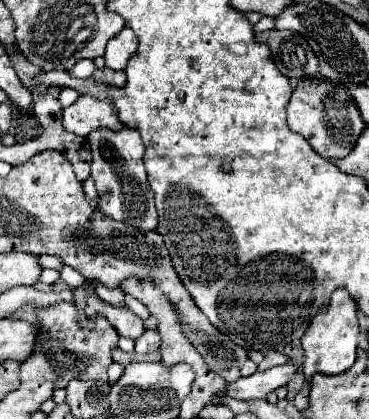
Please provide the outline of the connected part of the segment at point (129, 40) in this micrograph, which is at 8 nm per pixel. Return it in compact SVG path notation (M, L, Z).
M125 26L117 36L113 36L105 48L105 66L113 70L125 70L129 58L137 52L137 36L129 26Z

